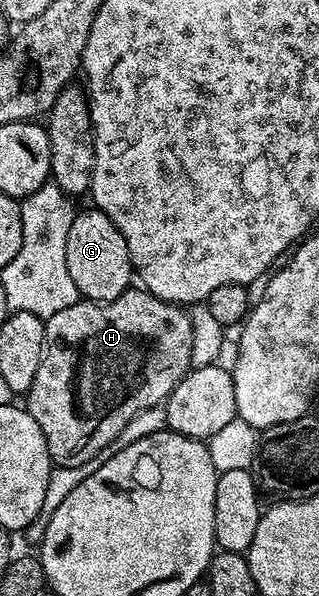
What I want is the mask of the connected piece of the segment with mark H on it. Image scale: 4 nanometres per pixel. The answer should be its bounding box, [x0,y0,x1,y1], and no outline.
[27,286,193,467]

